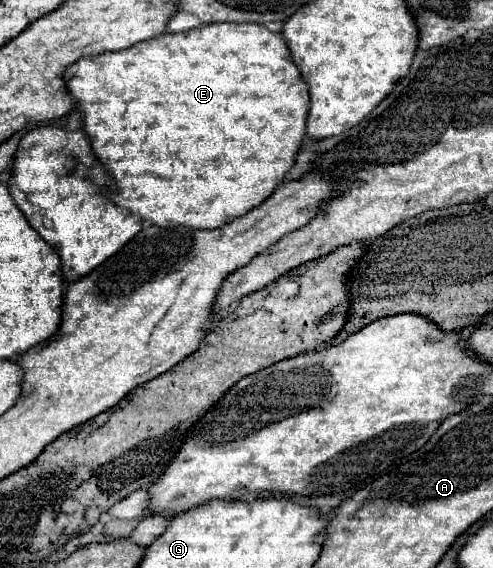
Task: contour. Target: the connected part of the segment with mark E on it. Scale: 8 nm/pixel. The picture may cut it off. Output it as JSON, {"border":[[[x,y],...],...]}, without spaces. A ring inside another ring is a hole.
{"border":[[[209,23],[185,33],[163,33],[159,37],[139,41],[121,51],[109,51],[95,57],[83,57],[65,71],[65,85],[75,97],[77,107],[83,111],[83,129],[89,135],[91,147],[107,171],[117,179],[117,193],[111,193],[111,201],[131,211],[141,221],[153,225],[187,225],[195,229],[215,229],[237,217],[243,217],[253,207],[261,205],[283,177],[295,165],[295,157],[305,139],[309,89],[301,77],[301,71],[291,59],[289,47],[281,33],[269,31],[259,23]]]}

